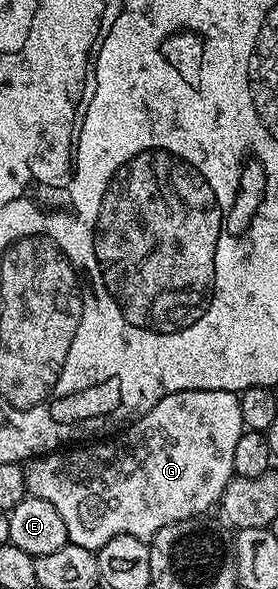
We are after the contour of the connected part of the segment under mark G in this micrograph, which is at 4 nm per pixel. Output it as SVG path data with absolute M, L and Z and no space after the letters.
M177 391L156 401L148 413L137 416L125 430L105 441L90 441L38 456L25 468L26 490L40 501L48 501L64 517L73 546L96 553L112 537L131 535L148 541L164 525L197 519L205 516L209 507L217 508L224 489L235 476L232 453L236 453L243 430L235 392Z

